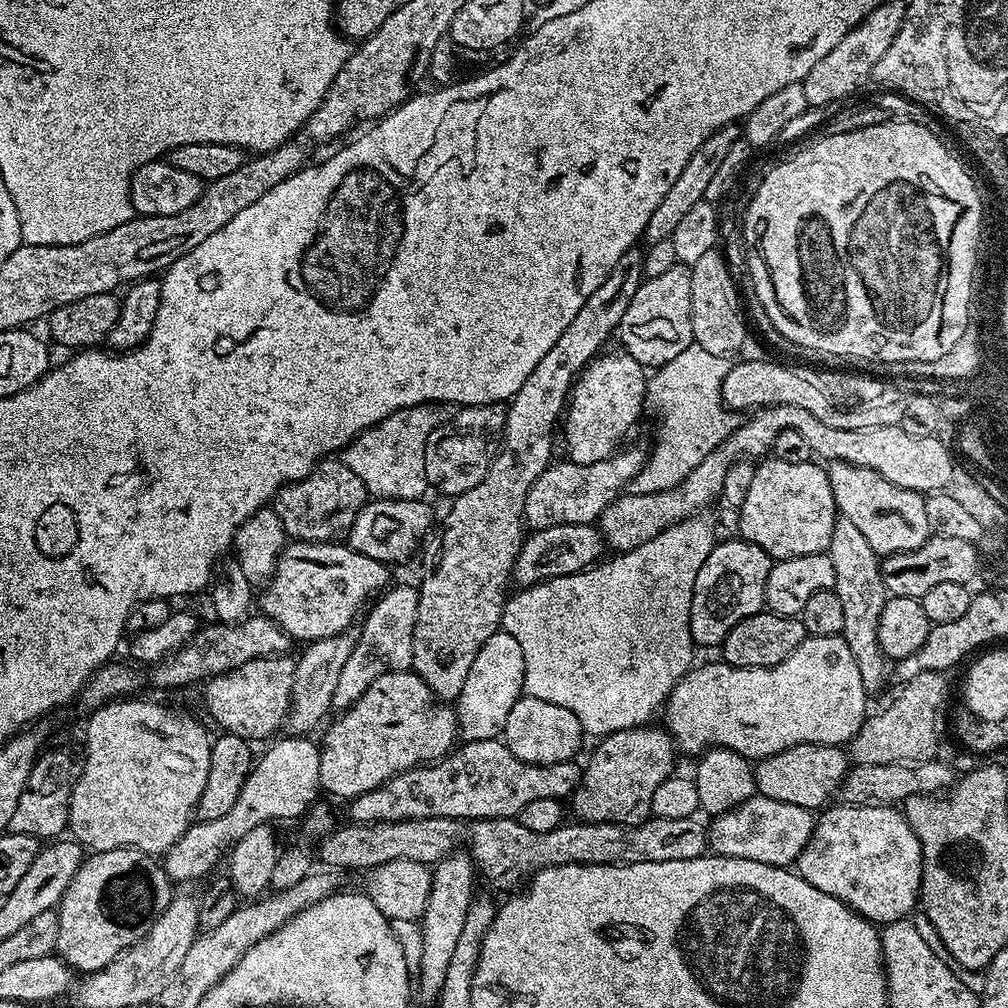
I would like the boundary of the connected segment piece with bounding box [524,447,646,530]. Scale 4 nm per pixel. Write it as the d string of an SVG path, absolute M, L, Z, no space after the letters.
M627 448L617 451L602 462L593 464L571 462L549 464L548 469L534 482L534 486L530 486L530 494L526 494L525 525L535 530L572 523L591 524L599 521L602 510L606 510L606 506L610 506L610 502L614 502L616 497L621 495L635 481L638 473L644 469L645 449L643 452L640 448Z

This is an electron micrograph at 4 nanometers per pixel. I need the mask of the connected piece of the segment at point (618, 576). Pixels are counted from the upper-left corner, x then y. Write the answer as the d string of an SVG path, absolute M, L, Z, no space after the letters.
M704 518L683 520L681 524L670 526L667 532L658 534L658 538L650 538L650 542L638 546L638 550L613 555L611 557L613 560L605 559L582 572L554 577L552 580L543 580L531 588L517 591L517 596L509 595L504 601L502 628L514 638L518 638L518 646L522 646L522 658L524 659L523 695L542 698L542 702L554 702L554 706L566 706L566 710L570 710L574 714L574 718L578 718L578 722L589 737L603 738L609 736L611 732L647 725L651 721L648 719L656 711L657 715L665 707L672 687L688 673L688 669L694 664L694 660L692 660L694 645L690 634L690 602L694 594L694 582L698 578L698 570L702 570L702 562L706 562L710 550L718 543L718 535L716 536L715 530L706 521L700 519Z

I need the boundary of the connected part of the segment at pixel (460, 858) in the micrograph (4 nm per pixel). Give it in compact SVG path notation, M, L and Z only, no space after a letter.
M457 850L451 856L439 860L432 868L430 898L426 902L424 915L419 921L422 934L422 962L418 973L421 990L429 992L432 998L436 998L442 990L450 958L457 948L462 926L466 923L467 911L478 888L476 884L478 885L478 873L467 851Z

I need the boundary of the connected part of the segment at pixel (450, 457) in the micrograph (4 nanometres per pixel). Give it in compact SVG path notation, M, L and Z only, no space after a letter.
M504 404L461 407L439 431L431 432L424 451L424 469L429 485L447 498L466 494L488 472L504 438Z

